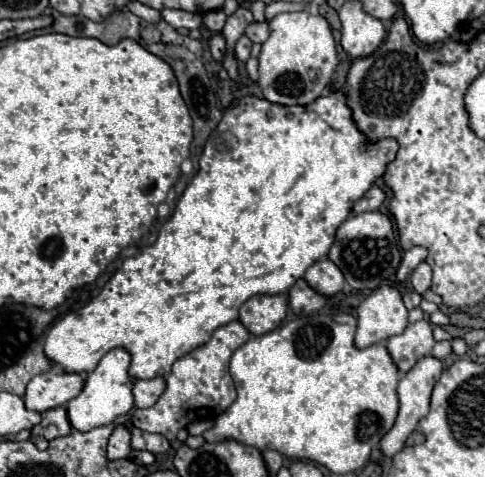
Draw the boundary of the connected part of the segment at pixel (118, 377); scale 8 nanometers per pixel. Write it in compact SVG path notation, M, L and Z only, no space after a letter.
M115 348L99 360L97 368L91 374L87 374L81 394L77 398L73 398L71 402L67 402L67 406L65 406L69 424L73 430L89 432L97 426L107 426L133 410L133 394L131 394L133 380L127 374L129 362L131 362L131 356L123 348Z

